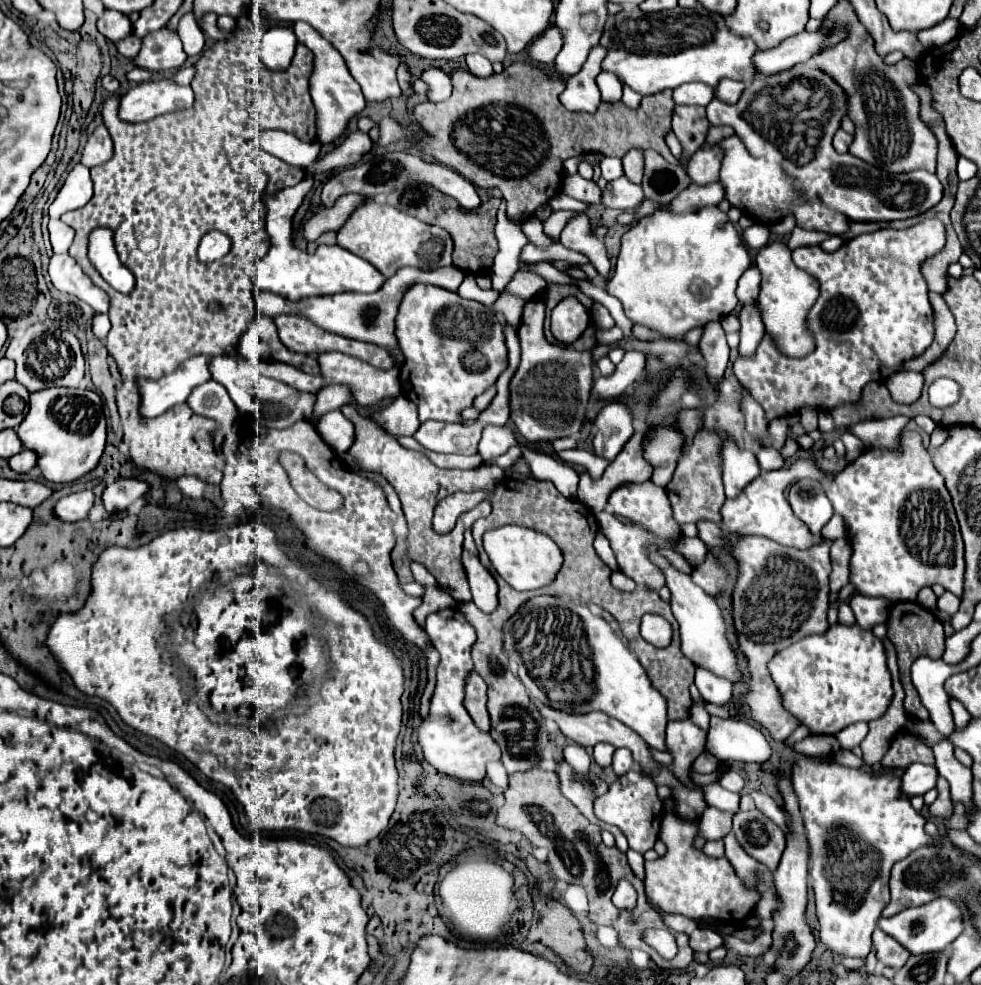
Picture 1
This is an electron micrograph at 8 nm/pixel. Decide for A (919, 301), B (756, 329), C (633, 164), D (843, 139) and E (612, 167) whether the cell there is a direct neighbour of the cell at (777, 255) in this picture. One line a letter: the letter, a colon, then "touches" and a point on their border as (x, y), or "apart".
A: touches (806, 314)
B: touches (761, 315)
C: apart
D: apart
E: apart

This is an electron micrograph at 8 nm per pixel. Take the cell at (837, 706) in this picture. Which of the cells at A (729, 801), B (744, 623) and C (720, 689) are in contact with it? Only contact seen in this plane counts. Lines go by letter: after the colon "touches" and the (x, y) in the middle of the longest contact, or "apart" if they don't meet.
A: apart
B: touches (773, 680)
C: apart

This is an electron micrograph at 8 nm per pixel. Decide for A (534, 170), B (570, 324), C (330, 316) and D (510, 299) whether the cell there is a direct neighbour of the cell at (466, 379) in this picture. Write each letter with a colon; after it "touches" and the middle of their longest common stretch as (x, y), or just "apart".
A: apart
B: apart
C: touches (398, 309)
D: touches (497, 315)

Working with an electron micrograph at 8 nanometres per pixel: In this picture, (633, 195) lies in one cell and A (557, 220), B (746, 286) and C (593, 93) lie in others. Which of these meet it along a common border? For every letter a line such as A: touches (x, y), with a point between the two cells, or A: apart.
A: apart
B: apart
C: apart

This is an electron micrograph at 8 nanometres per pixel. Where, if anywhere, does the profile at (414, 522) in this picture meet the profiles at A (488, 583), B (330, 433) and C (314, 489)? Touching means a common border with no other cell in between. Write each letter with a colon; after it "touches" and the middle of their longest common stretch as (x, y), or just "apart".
A: touches (464, 565)
B: touches (353, 427)
C: apart

